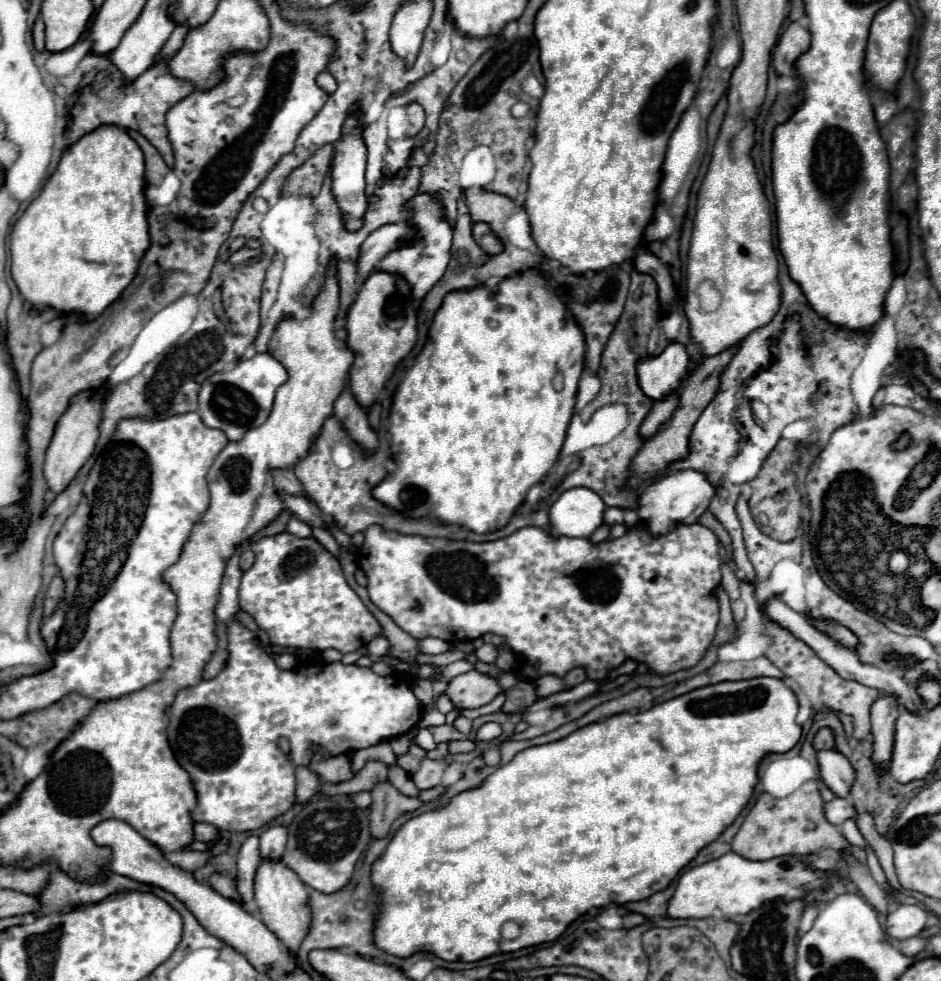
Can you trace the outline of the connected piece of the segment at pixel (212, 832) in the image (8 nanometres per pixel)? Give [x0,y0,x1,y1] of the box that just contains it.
[194,823,220,843]

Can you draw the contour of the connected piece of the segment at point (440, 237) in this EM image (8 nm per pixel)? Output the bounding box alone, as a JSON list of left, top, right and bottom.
[378,193,452,301]

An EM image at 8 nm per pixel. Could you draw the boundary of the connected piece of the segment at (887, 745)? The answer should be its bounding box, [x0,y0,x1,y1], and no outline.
[872,695,900,769]

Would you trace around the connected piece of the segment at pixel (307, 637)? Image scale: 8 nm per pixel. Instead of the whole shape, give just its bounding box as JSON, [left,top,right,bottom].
[238,533,382,653]

